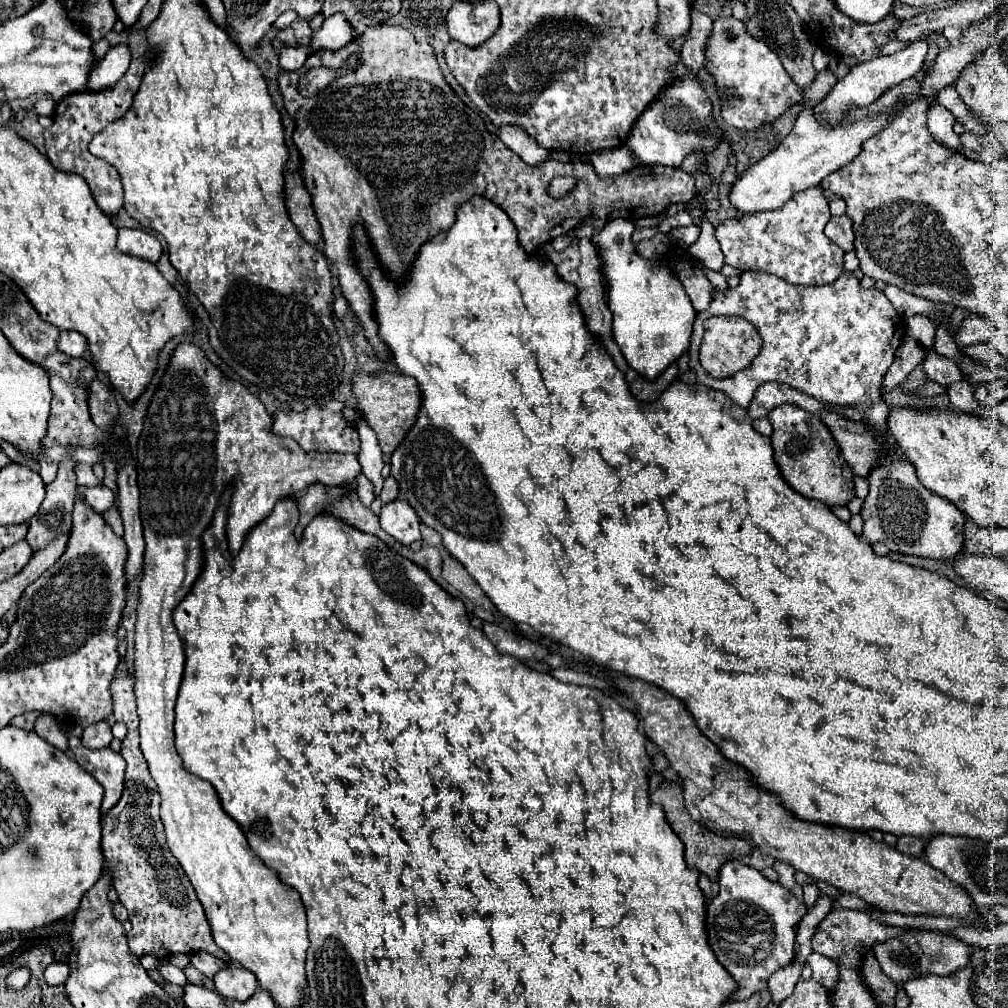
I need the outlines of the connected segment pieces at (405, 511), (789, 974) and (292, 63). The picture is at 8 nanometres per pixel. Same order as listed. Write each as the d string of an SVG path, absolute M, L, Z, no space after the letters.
M396 499L382 507L380 527L402 545L420 539L420 519L406 499Z
M792 962L770 976L768 991L772 993L772 1003L782 1003L786 997L792 995L801 976L802 967L800 963Z
M274 41L274 47L280 51L280 67L284 71L298 71L312 53L310 47L284 47L280 41Z

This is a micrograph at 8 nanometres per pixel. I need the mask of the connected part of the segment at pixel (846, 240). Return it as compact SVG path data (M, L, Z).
M848 215L830 217L830 221L824 227L824 235L842 247L844 251L854 251L854 233L852 233L852 221Z

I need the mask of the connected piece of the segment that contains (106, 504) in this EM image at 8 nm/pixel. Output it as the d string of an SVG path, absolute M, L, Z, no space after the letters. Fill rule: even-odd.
M98 485L98 487L78 487L78 495L98 513L108 511L116 503L116 495L108 487L104 487L104 485Z

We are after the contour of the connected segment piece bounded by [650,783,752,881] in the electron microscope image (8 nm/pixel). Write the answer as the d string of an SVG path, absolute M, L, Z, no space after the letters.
M666 783L662 787L658 787L656 791L650 793L650 803L654 805L660 805L664 815L666 815L666 821L670 823L672 831L680 837L680 841L684 843L686 847L686 865L688 869L698 869L700 873L708 875L712 881L718 879L718 871L720 867L726 863L726 861L732 861L732 859L740 859L744 855L748 855L752 851L752 845L750 843L744 843L742 839L732 839L732 837L720 837L712 831L708 831L706 827L702 827L700 823L696 823L686 811L684 811L684 803L682 803L682 793L680 793L680 787L676 787L674 783Z

